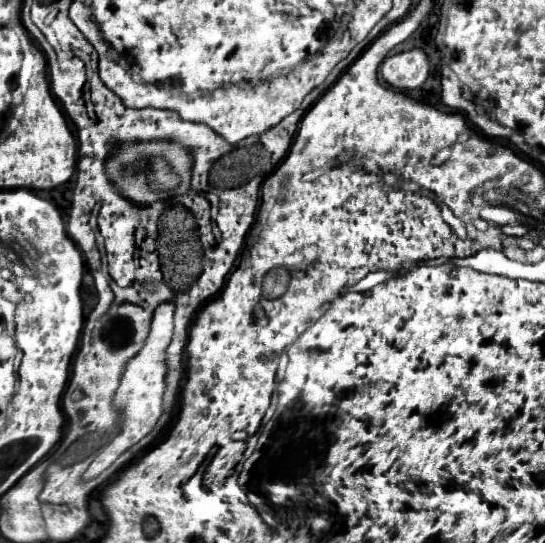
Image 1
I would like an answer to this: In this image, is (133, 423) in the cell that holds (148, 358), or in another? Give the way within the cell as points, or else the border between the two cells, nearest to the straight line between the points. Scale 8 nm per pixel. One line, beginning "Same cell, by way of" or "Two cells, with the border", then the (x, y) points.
Same cell, by way of (134, 402)

